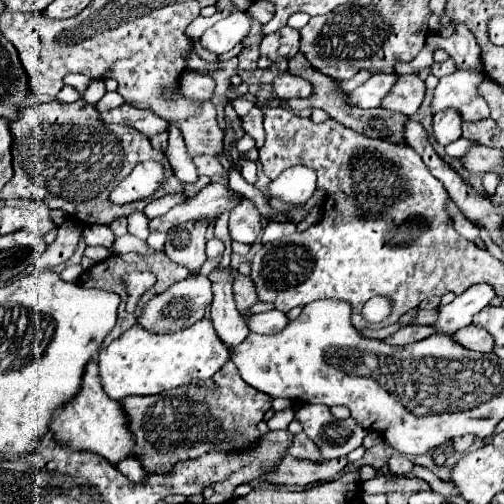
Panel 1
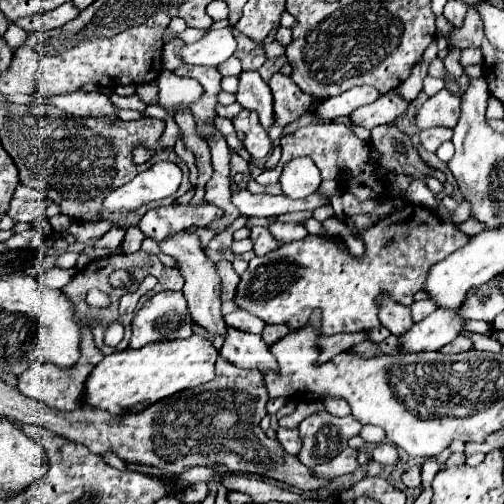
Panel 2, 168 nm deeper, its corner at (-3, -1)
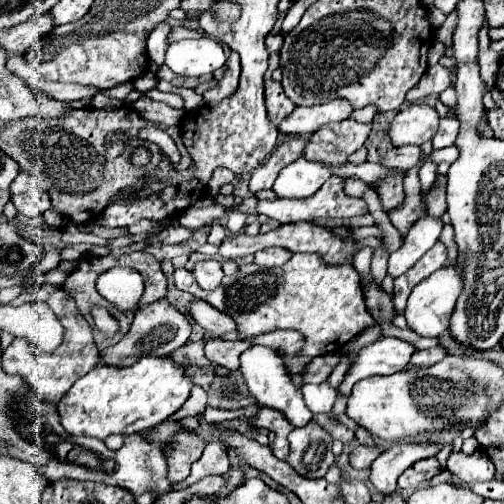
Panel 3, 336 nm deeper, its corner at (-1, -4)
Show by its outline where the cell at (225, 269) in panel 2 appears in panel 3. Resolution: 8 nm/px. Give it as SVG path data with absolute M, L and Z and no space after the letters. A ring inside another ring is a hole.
M202 260L192 268L192 274L202 290L214 290L222 284L224 272L218 260Z

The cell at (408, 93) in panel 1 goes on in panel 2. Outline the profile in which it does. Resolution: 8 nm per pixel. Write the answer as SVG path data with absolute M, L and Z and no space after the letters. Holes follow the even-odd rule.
M386 93L386 95L380 95L378 101L366 105L366 107L358 107L358 111L350 113L350 121L354 125L374 129L378 125L392 123L396 117L406 113L406 107L408 107L408 103L404 99L400 99L396 93Z

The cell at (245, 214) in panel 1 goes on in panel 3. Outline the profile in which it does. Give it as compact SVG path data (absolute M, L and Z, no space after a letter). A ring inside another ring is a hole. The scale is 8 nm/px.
M274 246L274 248L260 250L260 252L256 252L254 256L256 256L256 260L254 260L256 264L266 266L266 268L272 268L272 266L280 266L280 264L284 264L284 262L292 256L292 252L288 252L288 250L284 250L284 248Z

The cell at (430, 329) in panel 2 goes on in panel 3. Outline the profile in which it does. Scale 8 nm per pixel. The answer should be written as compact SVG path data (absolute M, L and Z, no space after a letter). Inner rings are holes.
M382 338L372 346L366 346L360 350L356 362L352 364L352 368L346 372L344 382L340 384L340 392L342 394L350 394L352 386L360 380L360 378L368 378L372 374L392 374L402 370L412 354L416 352L416 346L408 340L400 340L400 338Z

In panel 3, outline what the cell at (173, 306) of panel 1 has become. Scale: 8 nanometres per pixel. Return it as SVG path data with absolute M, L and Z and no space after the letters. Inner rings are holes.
M162 298L162 300L152 302L152 304L148 304L136 312L130 332L116 346L110 346L110 348L100 352L102 364L132 366L140 356L146 356L146 354L168 356L190 340L190 332L192 332L190 320L176 308L176 304L172 304L168 298Z

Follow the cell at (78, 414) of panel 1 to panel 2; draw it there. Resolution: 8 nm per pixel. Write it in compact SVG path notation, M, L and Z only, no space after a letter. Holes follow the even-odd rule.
M82 327L82 339L80 339L80 359L78 363L74 363L72 369L60 369L54 363L46 363L46 361L34 361L20 377L18 377L18 391L24 393L26 397L32 397L40 403L44 403L46 407L58 409L58 411L74 411L74 409L82 409L78 403L78 397L82 397L84 391L84 381L90 375L90 371L100 363L104 355L98 351L98 347L94 345L94 337L92 331L88 327Z

